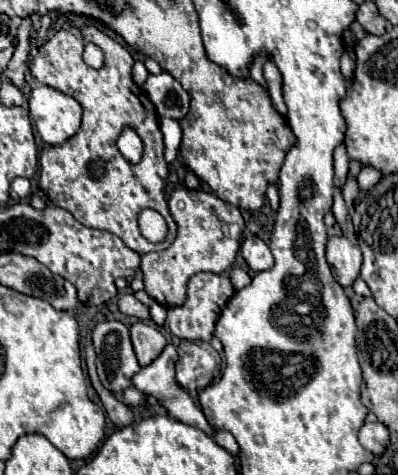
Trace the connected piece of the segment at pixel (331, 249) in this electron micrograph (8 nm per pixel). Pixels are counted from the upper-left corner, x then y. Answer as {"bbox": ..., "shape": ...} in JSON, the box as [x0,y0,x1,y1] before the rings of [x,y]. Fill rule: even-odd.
{"bbox":[326,236,362,286],"shape":[[[332,236],[326,244],[326,260],[334,268],[336,282],[340,286],[350,286],[362,266],[362,252],[354,240],[348,240],[346,236]]]}

